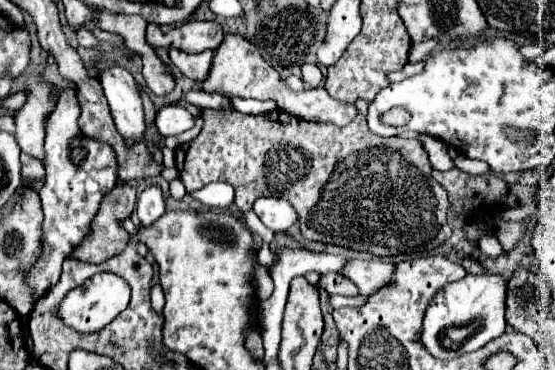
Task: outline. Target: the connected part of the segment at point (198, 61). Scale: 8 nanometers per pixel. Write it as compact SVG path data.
M171 49L169 55L171 55L171 61L177 65L177 69L179 69L185 77L203 83L203 81L209 77L215 51L205 51L205 53L199 53L199 55L189 55L189 53Z

